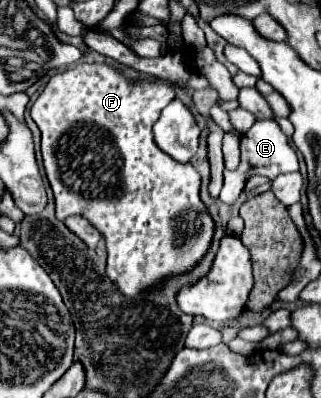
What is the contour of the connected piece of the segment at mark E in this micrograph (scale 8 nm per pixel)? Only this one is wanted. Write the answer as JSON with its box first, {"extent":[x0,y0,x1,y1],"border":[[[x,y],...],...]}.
{"extent":[220,119,298,205],"border":[[[260,119],[256,121],[240,139],[240,151],[242,154],[242,161],[238,165],[238,169],[234,171],[223,172],[223,186],[220,191],[220,201],[226,203],[226,205],[234,205],[236,199],[238,199],[240,193],[244,191],[244,185],[246,181],[256,175],[258,171],[262,171],[264,175],[266,173],[272,173],[272,175],[266,175],[268,179],[274,179],[276,175],[283,173],[292,173],[292,171],[298,171],[298,155],[296,151],[290,147],[288,143],[288,137],[280,131],[280,127],[276,125],[276,121],[266,121],[266,119]]]}

